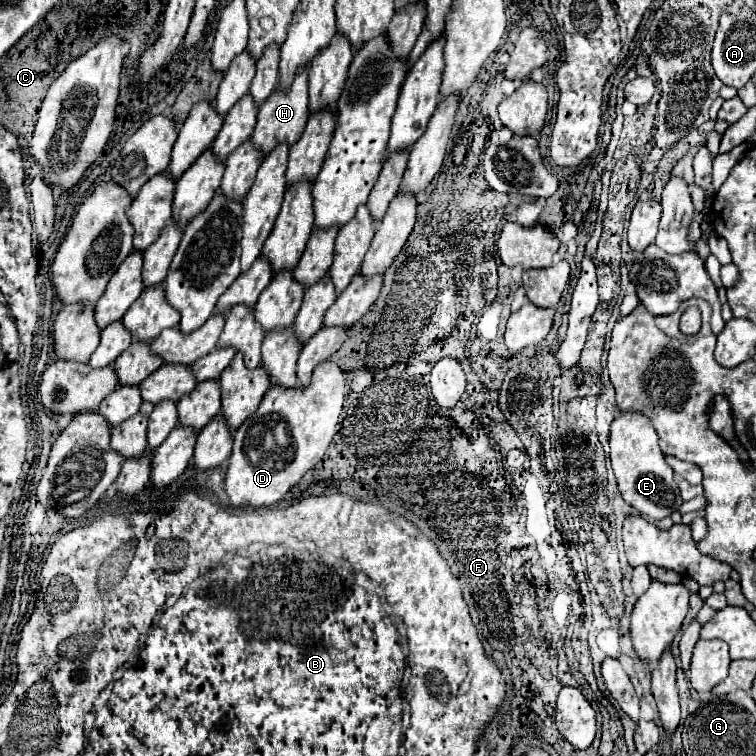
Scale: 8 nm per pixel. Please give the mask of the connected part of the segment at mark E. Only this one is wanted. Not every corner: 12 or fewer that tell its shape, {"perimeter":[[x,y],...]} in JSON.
{"perimeter":[[638,410],[616,412],[610,460],[644,518],[680,508],[680,488]]}

